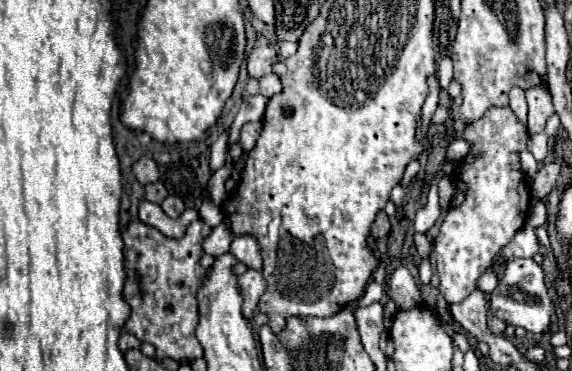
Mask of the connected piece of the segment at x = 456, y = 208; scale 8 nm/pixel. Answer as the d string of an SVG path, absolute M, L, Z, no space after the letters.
M490 107L482 119L468 123L460 137L470 143L470 151L462 159L460 171L452 177L456 185L456 195L452 197L450 209L444 217L444 223L440 225L438 237L434 239L436 269L440 277L438 289L446 303L460 303L478 287L478 277L482 277L490 267L498 263L500 251L524 225L530 205L530 187L520 167L520 151L528 149L530 135L526 125L516 117L516 113L510 107Z

